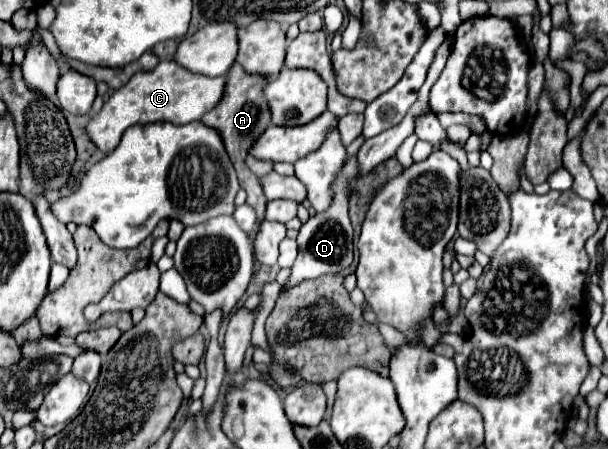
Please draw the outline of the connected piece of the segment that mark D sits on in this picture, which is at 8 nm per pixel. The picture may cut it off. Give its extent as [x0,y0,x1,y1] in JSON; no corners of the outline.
[282,156,360,292]

